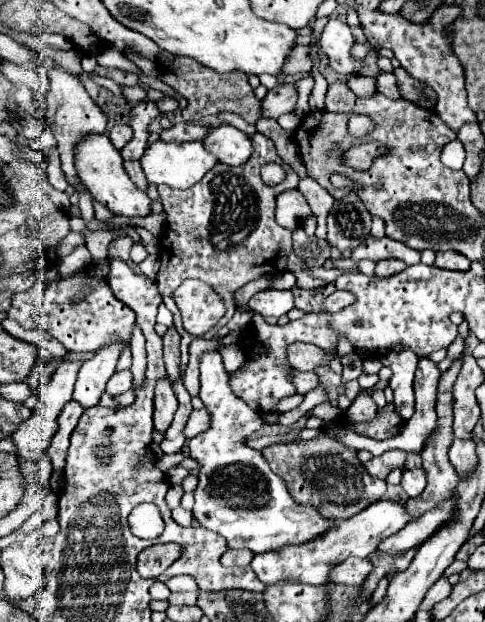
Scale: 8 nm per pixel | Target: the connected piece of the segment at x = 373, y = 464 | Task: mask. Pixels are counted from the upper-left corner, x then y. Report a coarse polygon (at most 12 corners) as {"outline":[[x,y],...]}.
{"outline":[[385,452],[371,458],[365,470],[385,480],[393,468],[405,464],[407,452]]}

